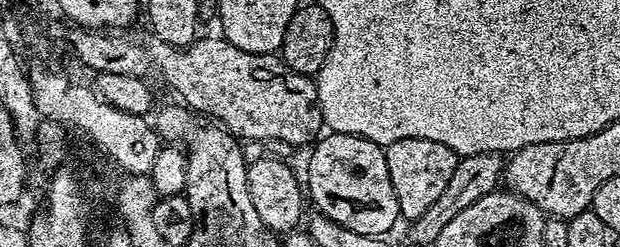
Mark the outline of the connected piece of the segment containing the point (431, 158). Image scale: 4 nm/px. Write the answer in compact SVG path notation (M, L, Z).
M401 138L401 142L386 145L385 151L389 182L393 182L393 194L397 194L400 217L407 222L421 218L444 192L449 178L453 178L460 156L449 146L441 146L441 142L429 142L429 138Z

